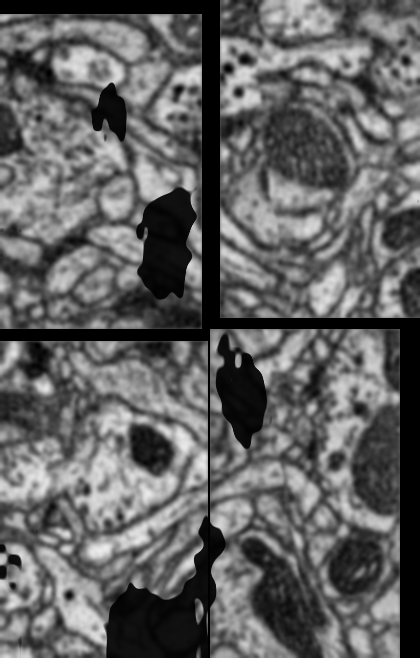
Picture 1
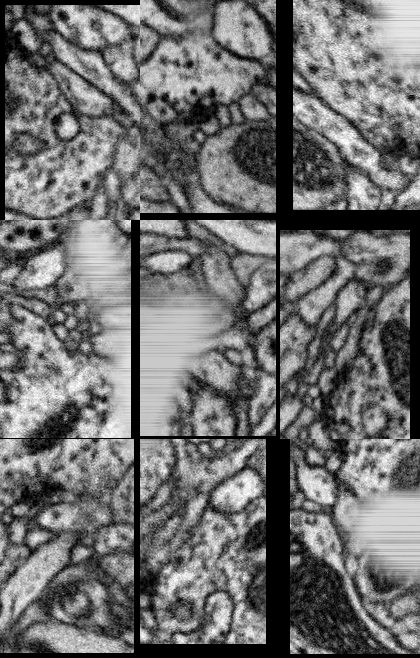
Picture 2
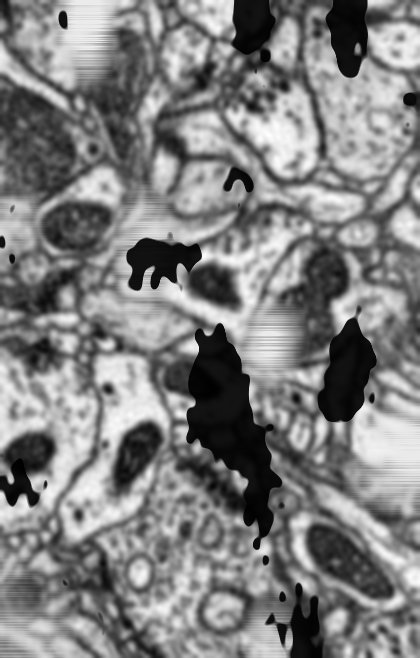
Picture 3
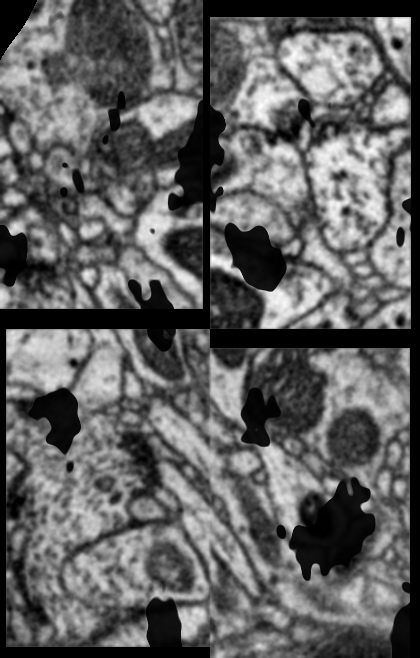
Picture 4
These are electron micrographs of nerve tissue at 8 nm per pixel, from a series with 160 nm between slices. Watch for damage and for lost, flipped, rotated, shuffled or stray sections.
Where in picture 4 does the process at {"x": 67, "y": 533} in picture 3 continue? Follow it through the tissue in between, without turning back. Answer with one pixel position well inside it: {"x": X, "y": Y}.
{"x": 98, "y": 384}

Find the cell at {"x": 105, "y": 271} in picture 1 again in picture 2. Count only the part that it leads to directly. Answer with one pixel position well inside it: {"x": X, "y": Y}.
{"x": 72, "y": 285}

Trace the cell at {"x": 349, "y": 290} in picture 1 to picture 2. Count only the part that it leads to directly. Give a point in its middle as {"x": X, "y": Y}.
{"x": 269, "y": 387}

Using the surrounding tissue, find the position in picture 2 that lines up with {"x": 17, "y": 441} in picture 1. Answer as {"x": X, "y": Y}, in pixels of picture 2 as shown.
{"x": 5, "y": 399}

